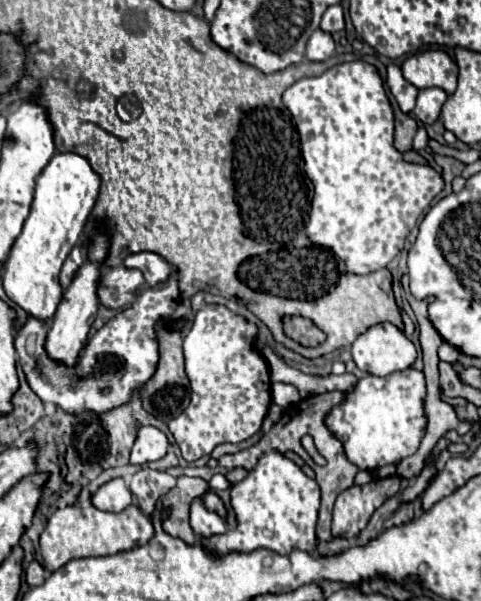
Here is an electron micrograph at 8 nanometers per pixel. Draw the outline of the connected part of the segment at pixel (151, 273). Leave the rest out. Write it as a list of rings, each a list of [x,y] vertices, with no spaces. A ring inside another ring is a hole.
[[[139,252],[133,256],[127,256],[127,260],[123,262],[127,268],[133,268],[133,264],[137,264],[137,268],[143,272],[145,282],[153,288],[159,286],[163,282],[167,282],[171,278],[171,266],[167,260],[163,260],[159,254],[153,252]]]

